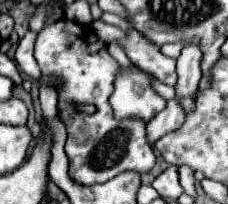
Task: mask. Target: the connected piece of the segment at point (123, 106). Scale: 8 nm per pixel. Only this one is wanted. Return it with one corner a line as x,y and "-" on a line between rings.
122,68
114,82
110,104
116,118
142,118
146,122
166,106
166,100
150,88
150,74
138,68

